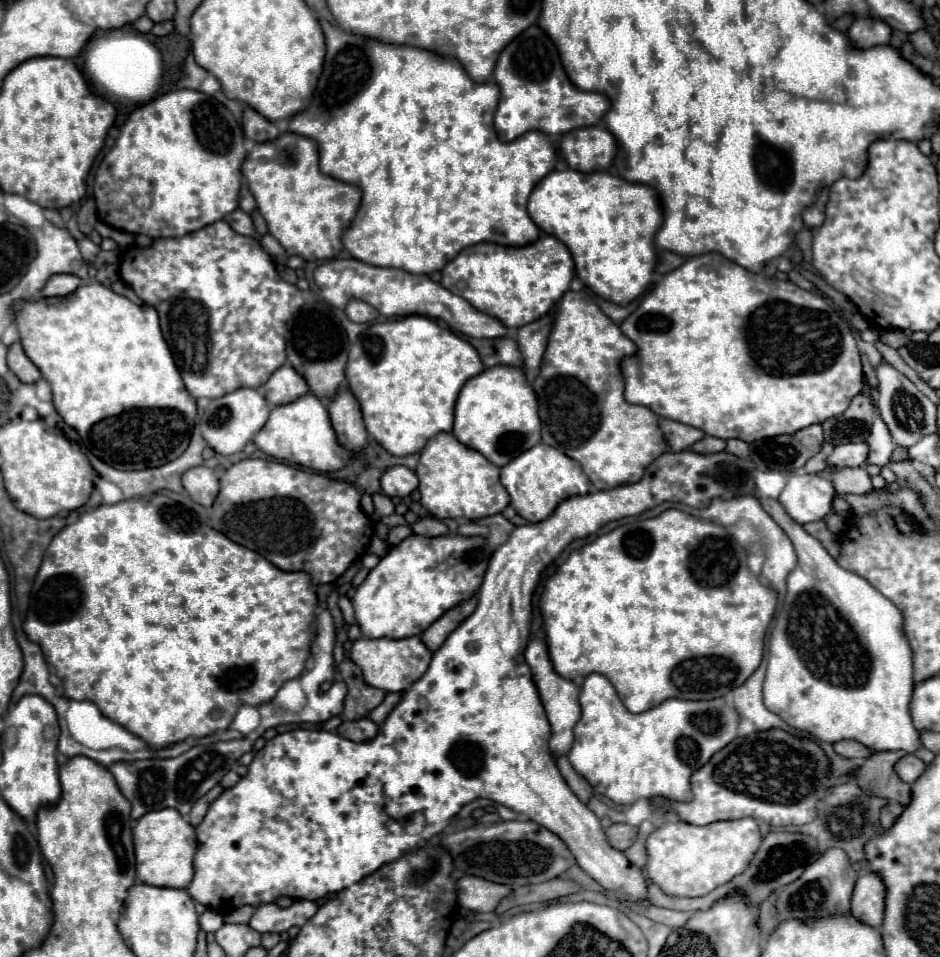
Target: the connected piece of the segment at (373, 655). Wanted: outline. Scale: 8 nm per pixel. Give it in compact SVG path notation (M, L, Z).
M413 636L407 640L357 640L351 646L351 660L361 668L365 684L373 688L381 688L385 692L405 692L423 672L427 670L427 664L431 662L431 650L421 642L421 638Z

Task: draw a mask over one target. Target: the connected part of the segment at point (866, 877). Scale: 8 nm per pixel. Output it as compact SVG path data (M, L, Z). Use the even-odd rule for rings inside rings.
M865 872L857 878L853 898L851 898L851 914L879 928L885 912L885 884L877 872Z

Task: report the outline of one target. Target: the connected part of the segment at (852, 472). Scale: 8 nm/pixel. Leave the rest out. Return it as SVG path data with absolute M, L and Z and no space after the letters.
M831 466L829 474L831 474L831 482L833 482L837 494L847 494L847 492L867 494L873 488L867 470L861 468L861 466L857 466L857 468Z

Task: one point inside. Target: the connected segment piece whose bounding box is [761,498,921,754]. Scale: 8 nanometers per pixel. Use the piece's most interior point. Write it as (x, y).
(839, 668)

